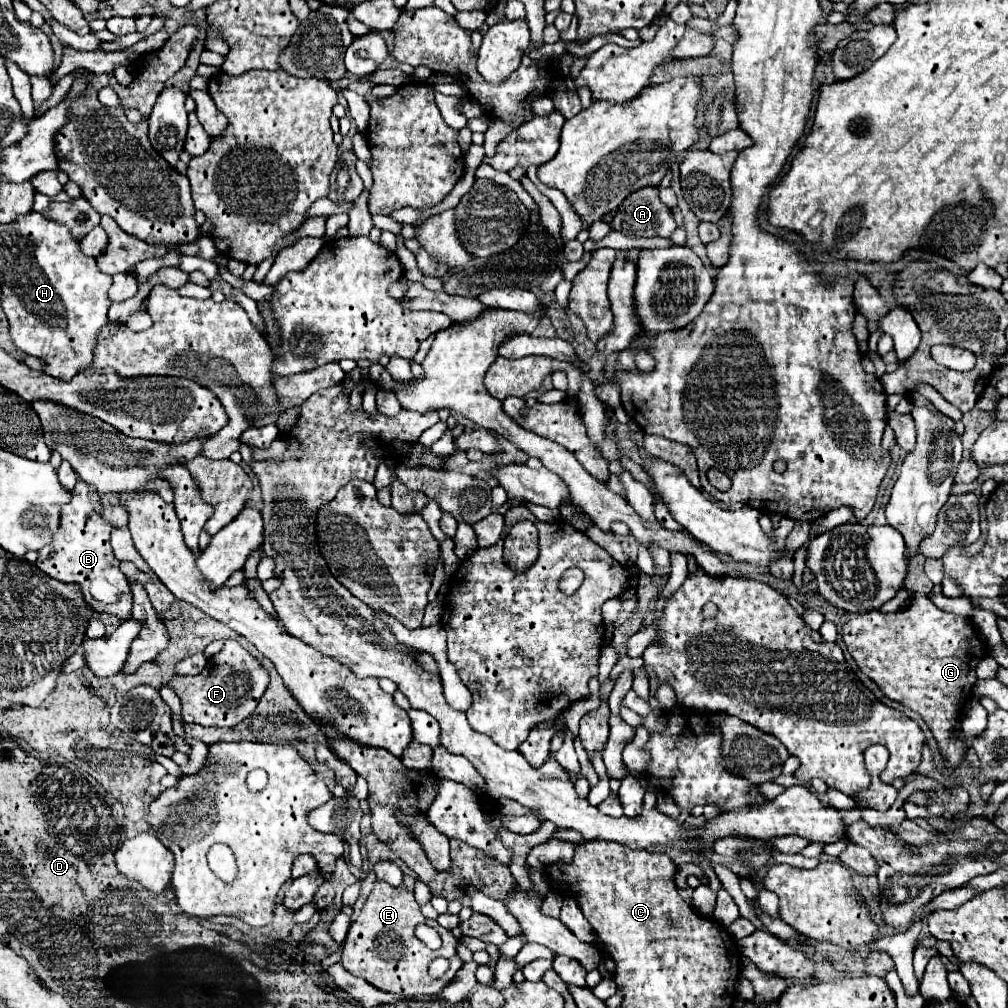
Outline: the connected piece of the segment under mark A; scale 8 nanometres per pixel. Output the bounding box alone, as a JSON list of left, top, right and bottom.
[611,186,677,236]

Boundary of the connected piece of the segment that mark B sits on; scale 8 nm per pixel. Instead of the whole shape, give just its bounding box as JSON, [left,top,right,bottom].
[37,480,131,620]

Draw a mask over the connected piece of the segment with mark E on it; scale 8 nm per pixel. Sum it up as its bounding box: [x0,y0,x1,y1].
[341,880,463,996]

